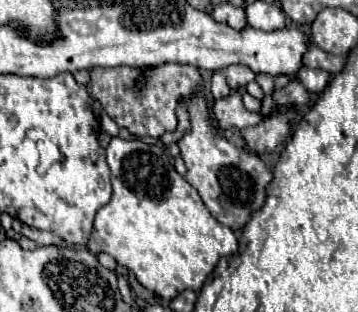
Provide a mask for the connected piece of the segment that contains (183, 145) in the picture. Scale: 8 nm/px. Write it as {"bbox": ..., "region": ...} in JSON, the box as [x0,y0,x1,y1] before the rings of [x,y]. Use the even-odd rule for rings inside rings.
{"bbox":[89,63,271,231],"region":[[[163,63],[151,69],[137,67],[115,67],[115,69],[91,69],[89,71],[89,93],[101,103],[103,111],[115,119],[119,127],[125,127],[131,135],[137,137],[161,137],[167,131],[177,129],[177,105],[183,103],[189,113],[191,131],[187,131],[179,141],[181,157],[187,165],[187,181],[197,189],[207,211],[225,227],[237,231],[241,229],[255,209],[263,207],[265,187],[271,181],[271,171],[265,163],[229,143],[211,121],[209,99],[203,91],[201,73],[193,65]],[[141,77],[145,81],[141,83]]]}

